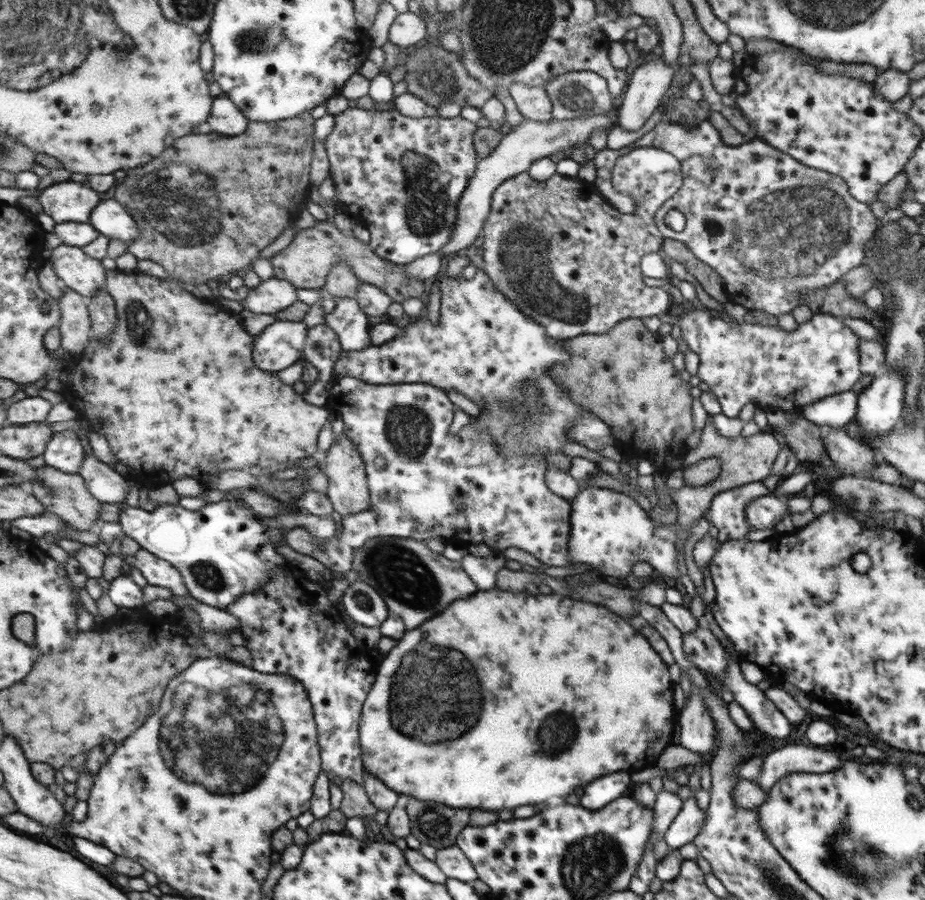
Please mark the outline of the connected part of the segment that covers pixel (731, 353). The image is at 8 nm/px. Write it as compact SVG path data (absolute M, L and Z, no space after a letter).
M698 306L698 309L690 311L690 313L686 313L686 315L682 315L677 324L681 328L681 337L684 339L684 342L686 342L692 352L698 354L698 378L700 378L702 382L708 384L710 390L720 401L722 413L730 418L738 417L740 410L742 410L748 402L753 402L765 411L780 409L799 413L805 406L814 404L814 402L818 402L818 400L822 400L822 398L850 391L862 376L862 371L860 370L860 342L858 342L858 335L854 334L854 331L849 326L843 324L840 318L834 315L822 313L814 314L810 321L802 323L801 325L799 324L794 331L785 331L779 326L769 327L760 324L745 323L744 321L736 322L734 318L728 317L725 312L716 313L712 312L708 306Z

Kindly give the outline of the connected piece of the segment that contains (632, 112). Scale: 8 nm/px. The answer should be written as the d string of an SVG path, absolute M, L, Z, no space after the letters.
M662 59L648 61L638 66L624 93L622 106L618 110L618 123L624 130L640 130L650 116L661 106L670 83L680 66L672 67Z

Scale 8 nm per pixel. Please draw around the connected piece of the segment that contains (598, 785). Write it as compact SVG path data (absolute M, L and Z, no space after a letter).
M627 771L612 773L589 782L580 805L588 810L598 810L624 795L632 786L631 774Z

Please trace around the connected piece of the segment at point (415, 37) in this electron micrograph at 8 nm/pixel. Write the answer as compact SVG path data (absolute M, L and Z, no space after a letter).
M409 11L404 12L404 14L398 13L396 20L390 27L389 42L392 42L392 45L400 47L405 52L409 48L422 45L428 39L425 30L424 20L417 13L414 14L414 12Z

